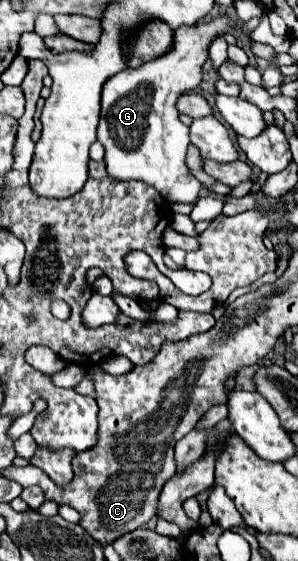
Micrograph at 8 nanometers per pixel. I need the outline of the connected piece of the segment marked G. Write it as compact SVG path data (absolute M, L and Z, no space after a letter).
M227 16L217 18L211 24L179 28L175 32L173 48L165 56L155 58L153 62L145 62L145 66L141 68L125 68L121 70L121 74L115 74L105 82L105 90L101 96L101 122L97 128L97 140L105 148L105 166L107 166L109 178L117 182L141 180L157 188L157 192L167 202L193 202L197 198L201 182L189 172L185 164L185 152L189 146L189 128L181 124L179 114L175 110L175 100L179 94L187 90L195 90L199 86L201 66L207 60L207 50L211 40L219 34L229 32L231 28L235 28L235 24Z

